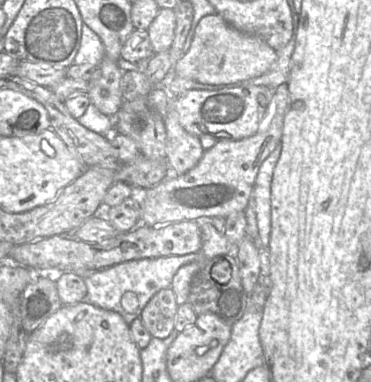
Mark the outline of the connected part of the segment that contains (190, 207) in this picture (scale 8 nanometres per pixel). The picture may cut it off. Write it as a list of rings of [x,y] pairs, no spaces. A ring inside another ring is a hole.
[[[284,83],[275,88],[256,134],[240,140],[218,139],[213,147],[204,152],[197,165],[186,173],[170,175],[148,189],[135,189],[141,207],[137,226],[194,221],[202,216],[226,218],[245,211],[260,166],[281,141],[288,104],[288,86]]]

